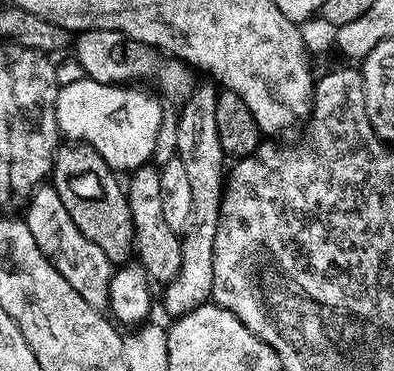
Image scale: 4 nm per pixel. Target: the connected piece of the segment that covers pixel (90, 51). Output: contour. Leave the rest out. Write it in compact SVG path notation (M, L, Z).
M83 30L73 39L73 57L83 69L84 75L91 78L93 82L100 84L142 84L145 78L154 78L154 82L159 86L163 99L182 104L186 97L194 90L196 79L195 71L178 58L160 56L159 51L153 46L145 46L140 40L132 40L124 32L115 30Z

